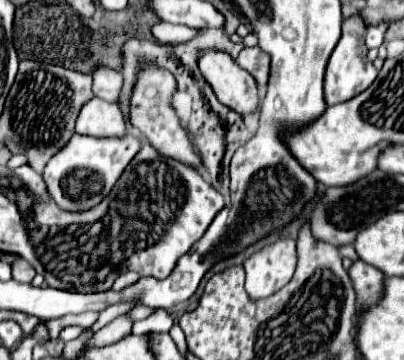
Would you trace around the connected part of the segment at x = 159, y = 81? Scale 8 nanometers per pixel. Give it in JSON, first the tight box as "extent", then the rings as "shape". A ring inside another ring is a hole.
{"extent":[131,65,203,169],"shape":[[[153,65],[145,67],[139,75],[139,81],[133,89],[133,95],[131,95],[131,123],[133,127],[137,127],[147,139],[149,143],[153,145],[155,151],[159,151],[159,155],[167,155],[171,159],[177,159],[193,169],[201,169],[203,163],[201,163],[201,157],[197,155],[197,151],[193,151],[193,143],[185,131],[185,127],[181,125],[173,105],[171,105],[171,99],[177,91],[177,81],[175,77],[165,71],[165,69],[157,69]]]}

